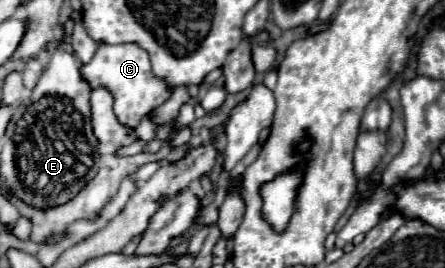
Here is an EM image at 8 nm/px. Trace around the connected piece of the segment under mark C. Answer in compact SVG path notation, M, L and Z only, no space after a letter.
M99 43L99 49L95 51L93 59L85 65L81 65L81 77L89 83L91 89L103 87L111 91L113 95L113 111L125 127L135 129L139 121L147 115L151 115L159 105L163 105L171 97L171 87L165 79L159 79L151 71L151 59L145 49L141 49L137 43Z

